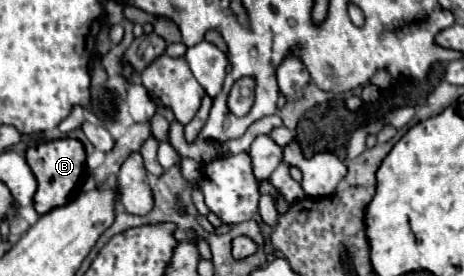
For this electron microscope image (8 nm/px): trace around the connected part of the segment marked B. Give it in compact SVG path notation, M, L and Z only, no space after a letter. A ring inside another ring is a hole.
M65 137L65 139L55 139L55 141L47 141L47 143L29 147L25 153L25 159L37 179L35 211L39 215L45 215L45 213L53 211L55 207L61 207L61 205L67 205L69 201L73 201L87 181L85 149L83 149L81 141L77 141L77 139Z

